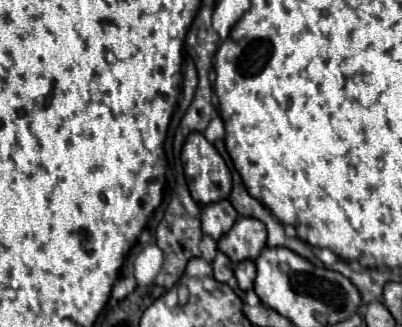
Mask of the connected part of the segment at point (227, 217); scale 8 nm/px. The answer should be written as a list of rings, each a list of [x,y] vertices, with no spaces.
[[[218,201],[202,207],[202,231],[214,241],[218,241],[224,233],[228,233],[236,219],[238,213],[230,205],[230,201]]]

